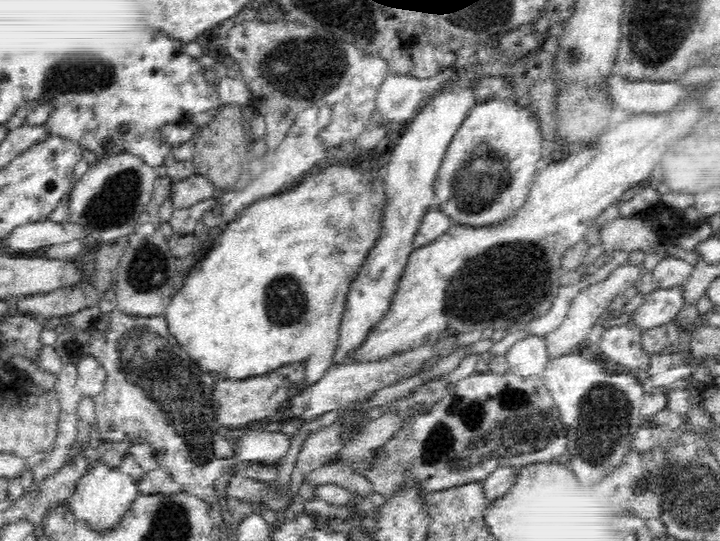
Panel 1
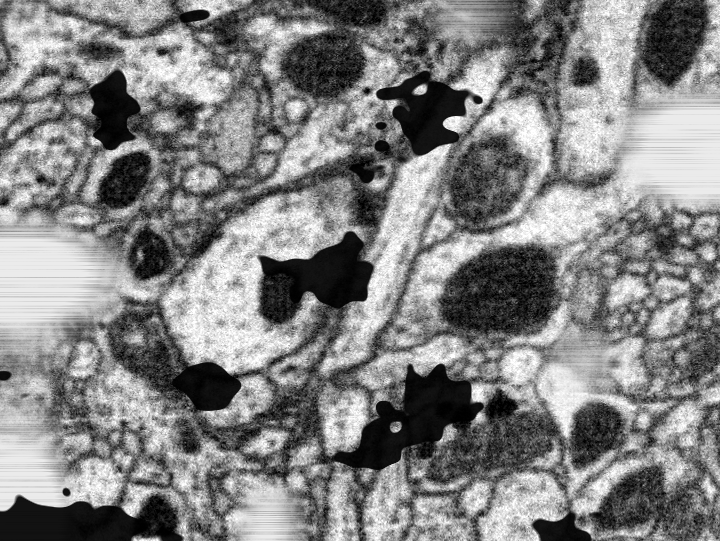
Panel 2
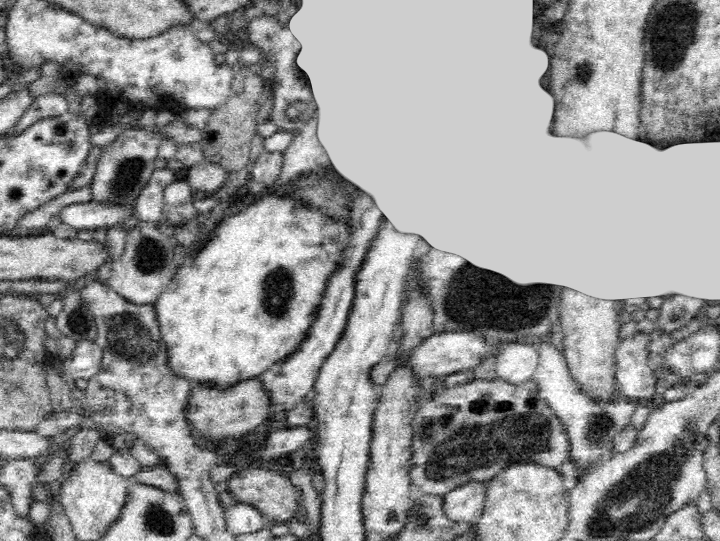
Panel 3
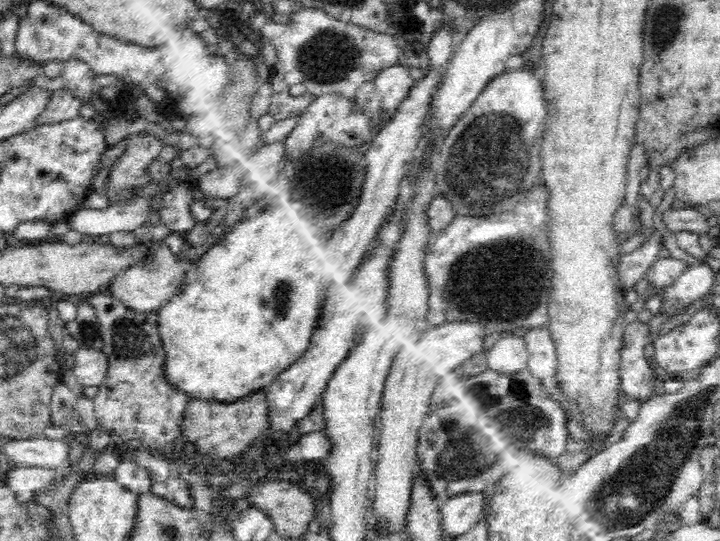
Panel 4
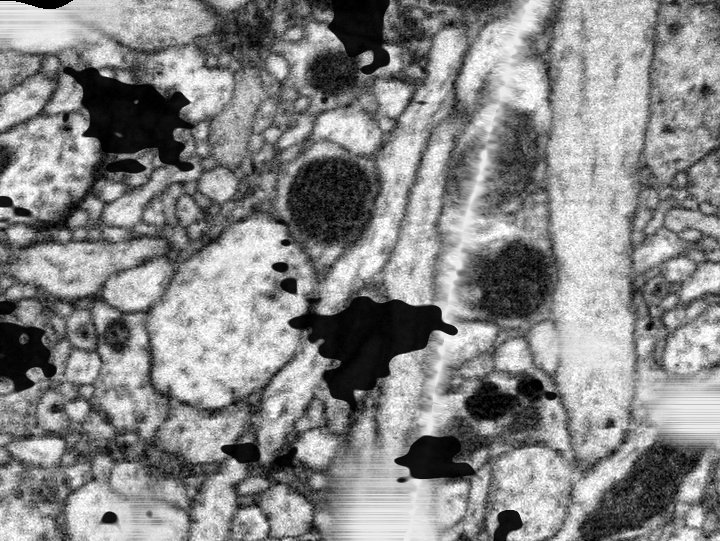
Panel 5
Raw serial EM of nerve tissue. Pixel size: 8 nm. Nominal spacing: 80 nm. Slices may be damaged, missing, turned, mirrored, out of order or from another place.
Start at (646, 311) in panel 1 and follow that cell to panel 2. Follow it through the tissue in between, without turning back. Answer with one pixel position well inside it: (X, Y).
(668, 321)

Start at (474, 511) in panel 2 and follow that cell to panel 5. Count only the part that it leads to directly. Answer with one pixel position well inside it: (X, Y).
(450, 507)

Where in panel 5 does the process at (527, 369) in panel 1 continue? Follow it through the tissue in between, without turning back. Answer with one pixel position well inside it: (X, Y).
(515, 356)

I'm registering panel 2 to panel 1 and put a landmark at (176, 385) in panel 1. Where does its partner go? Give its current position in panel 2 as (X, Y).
(169, 373)

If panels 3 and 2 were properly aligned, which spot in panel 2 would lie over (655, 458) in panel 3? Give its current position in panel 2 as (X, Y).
(655, 458)

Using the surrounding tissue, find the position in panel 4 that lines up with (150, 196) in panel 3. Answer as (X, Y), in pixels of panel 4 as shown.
(156, 203)

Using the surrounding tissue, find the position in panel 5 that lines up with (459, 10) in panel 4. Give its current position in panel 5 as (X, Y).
(463, 23)

